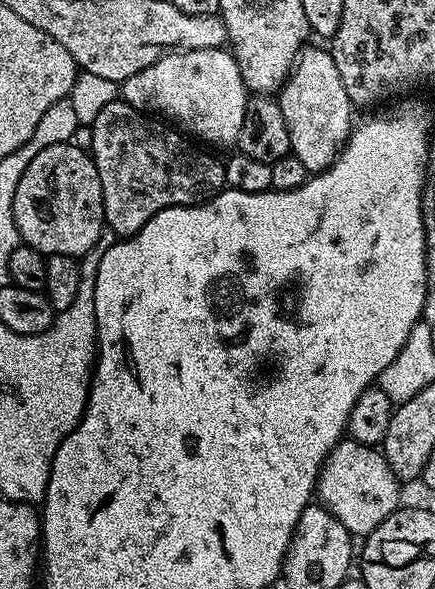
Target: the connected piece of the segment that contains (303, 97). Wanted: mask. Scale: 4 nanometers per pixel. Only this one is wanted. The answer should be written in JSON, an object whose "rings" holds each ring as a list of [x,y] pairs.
{"rings":[[[306,47],[281,85],[279,99],[283,122],[287,122],[287,134],[291,138],[291,155],[299,158],[310,174],[327,171],[340,156],[349,133],[355,127],[355,106],[351,98],[347,98],[332,51],[328,47]]]}

